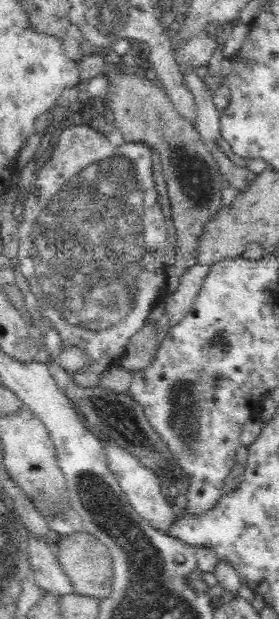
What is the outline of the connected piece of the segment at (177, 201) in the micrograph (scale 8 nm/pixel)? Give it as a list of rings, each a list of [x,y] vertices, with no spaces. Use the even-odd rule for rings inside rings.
[[[142,73],[135,76],[126,74],[111,74],[112,84],[108,88],[104,101],[108,103],[112,114],[114,114],[115,125],[121,134],[121,141],[141,142],[152,153],[157,153],[160,160],[160,173],[166,184],[168,201],[170,204],[172,223],[175,229],[175,260],[173,266],[168,265],[166,271],[166,281],[164,288],[169,293],[174,293],[179,288],[179,282],[183,274],[196,264],[195,245],[198,234],[202,231],[203,225],[211,215],[217,212],[222,200],[222,182],[224,179],[221,165],[210,151],[210,147],[203,141],[203,137],[196,130],[194,122],[185,117],[177,107],[175,102],[169,97],[167,90],[157,87],[153,83],[153,76]]]

